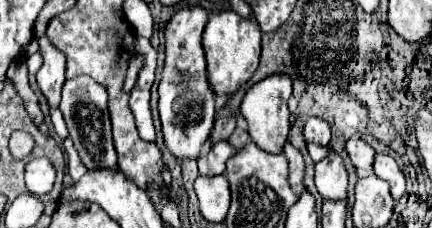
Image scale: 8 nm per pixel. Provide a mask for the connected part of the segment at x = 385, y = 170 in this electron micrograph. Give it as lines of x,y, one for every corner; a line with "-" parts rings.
380,153
380,155
376,155
376,161
374,161
374,173
376,173
380,179
388,181
390,193
392,193
394,201
400,201
400,197
402,197
404,191
406,191
406,183
404,183
404,173
400,171
398,163
396,163
390,155

